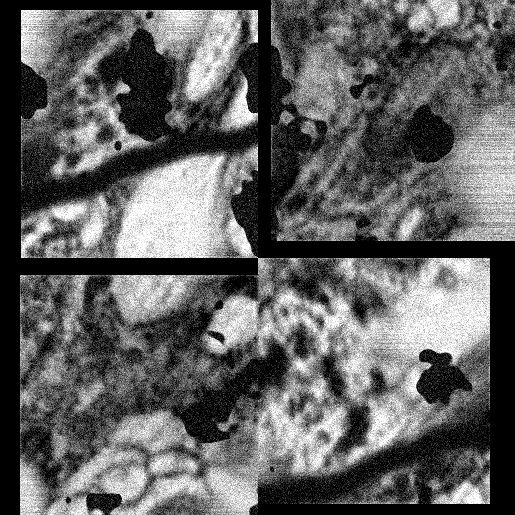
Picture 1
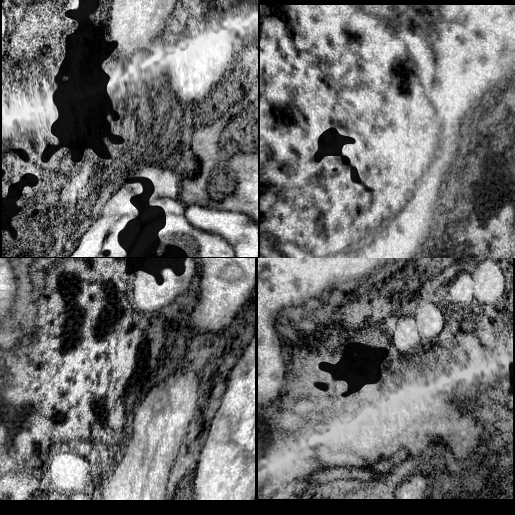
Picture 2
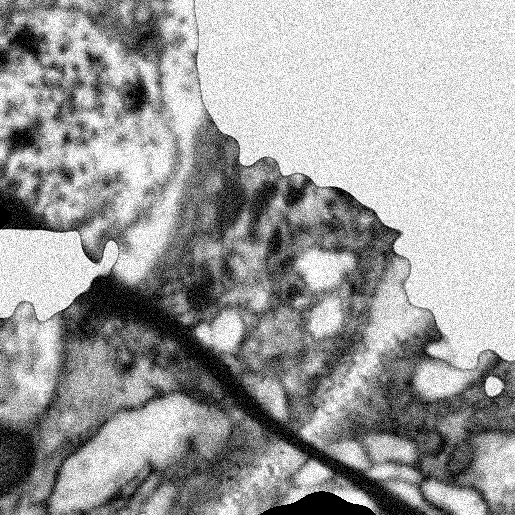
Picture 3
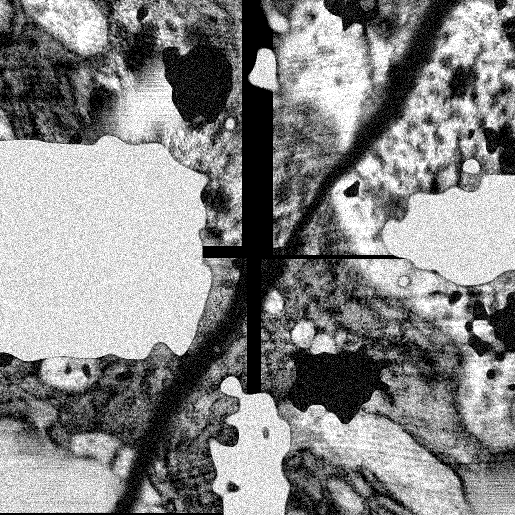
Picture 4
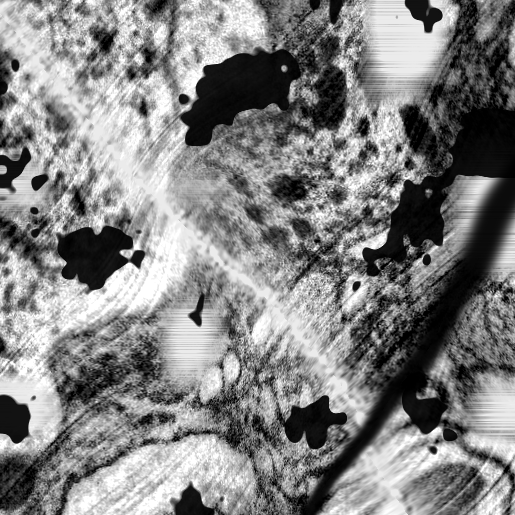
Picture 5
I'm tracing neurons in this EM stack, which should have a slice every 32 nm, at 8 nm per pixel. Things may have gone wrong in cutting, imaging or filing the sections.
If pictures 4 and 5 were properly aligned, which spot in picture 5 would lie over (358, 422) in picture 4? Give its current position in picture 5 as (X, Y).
(173, 459)

